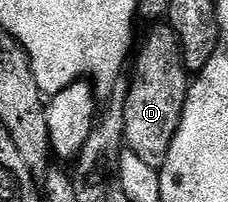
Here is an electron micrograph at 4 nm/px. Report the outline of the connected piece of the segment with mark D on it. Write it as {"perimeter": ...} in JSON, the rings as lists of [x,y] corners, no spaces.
{"perimeter":[[[160,22],[148,32],[144,45],[134,56],[136,69],[130,75],[128,97],[124,103],[124,144],[146,166],[157,170],[164,167],[166,154],[180,125],[182,110],[190,87],[190,73],[180,53],[180,39],[167,23]]]}

